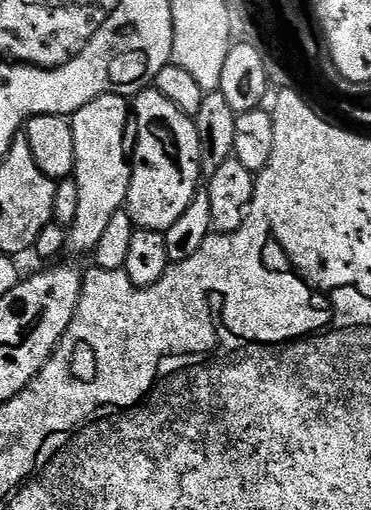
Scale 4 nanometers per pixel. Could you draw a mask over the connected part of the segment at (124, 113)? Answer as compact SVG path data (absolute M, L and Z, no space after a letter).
M105 94L82 106L72 117L76 146L76 192L80 201L76 204L76 217L67 229L67 251L76 256L95 253L110 218L127 205L132 181L130 159L130 104L120 94Z

